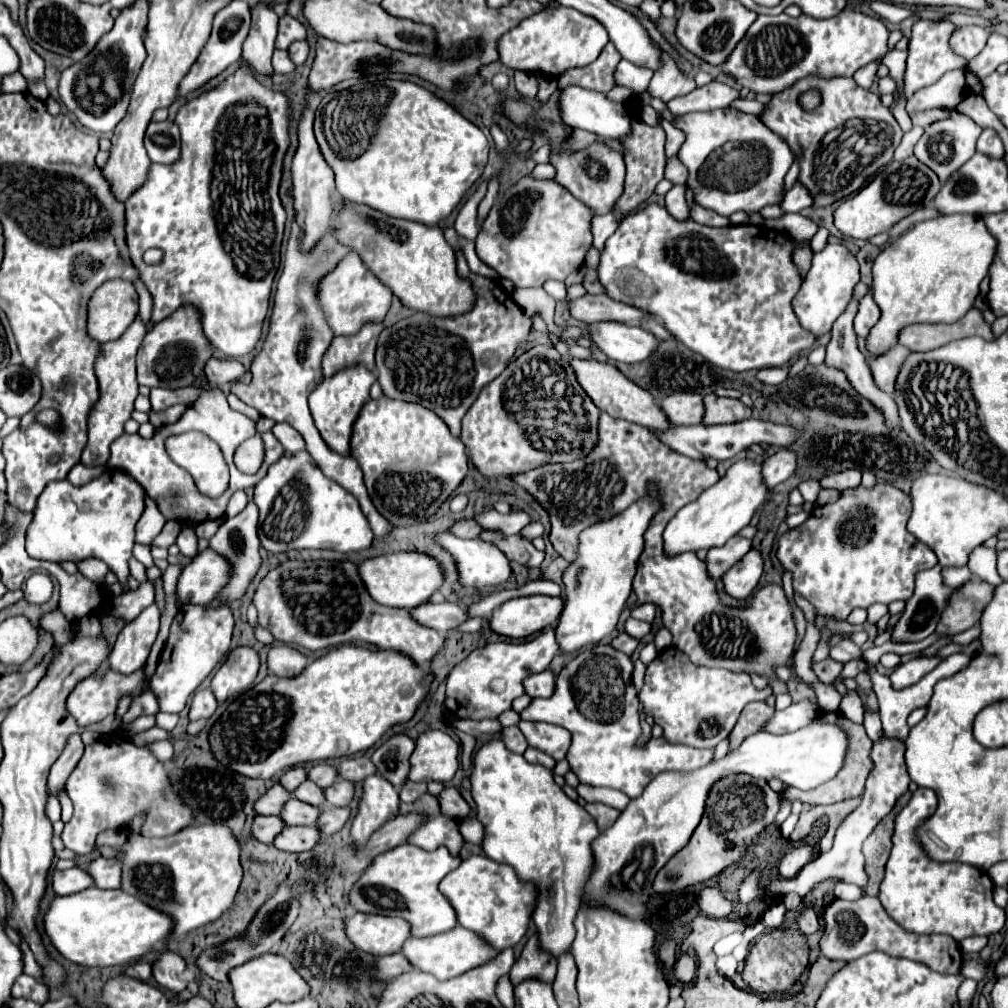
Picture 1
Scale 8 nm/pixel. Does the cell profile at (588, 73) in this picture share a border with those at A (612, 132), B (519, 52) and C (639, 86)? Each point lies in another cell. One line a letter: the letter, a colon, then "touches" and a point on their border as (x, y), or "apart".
A: touches (584, 88)
B: touches (585, 64)
C: touches (614, 71)

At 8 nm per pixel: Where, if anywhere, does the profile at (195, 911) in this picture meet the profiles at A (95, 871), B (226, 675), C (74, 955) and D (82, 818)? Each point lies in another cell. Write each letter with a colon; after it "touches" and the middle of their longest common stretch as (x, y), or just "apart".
A: touches (121, 868)
B: apart
C: touches (151, 907)
D: touches (166, 836)

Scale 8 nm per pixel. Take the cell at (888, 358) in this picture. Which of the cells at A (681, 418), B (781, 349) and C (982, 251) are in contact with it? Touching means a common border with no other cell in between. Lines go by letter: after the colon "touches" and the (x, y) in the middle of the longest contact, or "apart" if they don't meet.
A: apart
B: apart
C: touches (886, 351)

